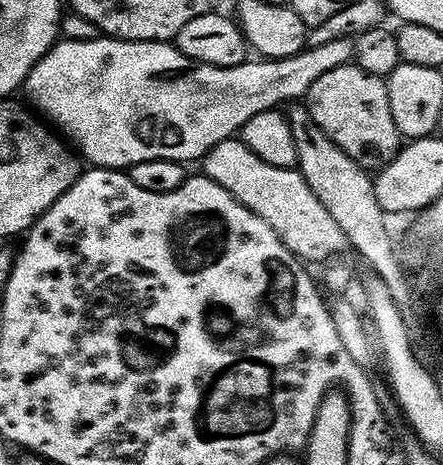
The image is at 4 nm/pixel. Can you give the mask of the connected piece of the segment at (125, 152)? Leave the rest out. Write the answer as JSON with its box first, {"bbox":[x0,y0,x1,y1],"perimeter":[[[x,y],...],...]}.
{"bbox":[22,37,353,169],"perimeter":[[[111,37],[96,38],[100,39],[61,38],[32,66],[30,73],[23,81],[22,91],[28,94],[29,101],[27,100],[27,102],[31,104],[33,108],[40,107],[41,112],[39,111],[39,114],[41,116],[48,115],[49,120],[47,119],[47,122],[51,124],[61,136],[67,137],[70,140],[71,146],[75,148],[85,160],[87,160],[86,158],[89,159],[87,162],[91,164],[91,166],[110,167],[113,169],[128,169],[138,162],[154,161],[155,159],[173,159],[179,161],[187,161],[186,159],[196,159],[196,161],[203,160],[204,155],[214,145],[218,145],[223,139],[233,138],[233,136],[239,132],[240,127],[246,125],[246,121],[250,121],[250,117],[254,117],[254,113],[262,113],[263,111],[279,108],[289,101],[303,100],[308,94],[310,85],[314,85],[314,81],[318,81],[318,77],[322,77],[322,73],[330,73],[330,69],[338,69],[343,63],[349,62],[349,60],[353,58],[353,40],[351,38],[326,41],[326,45],[318,45],[311,49],[299,51],[297,55],[291,55],[285,59],[264,59],[263,61],[256,61],[260,63],[245,61],[233,67],[215,67],[209,63],[199,63],[197,59],[191,59],[183,55],[179,47],[168,41],[158,43],[142,41],[141,43],[135,43],[129,39],[114,39]]]}

